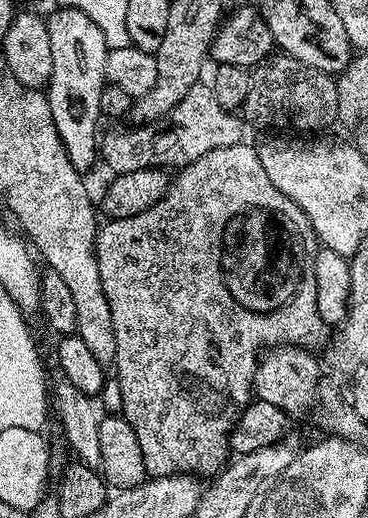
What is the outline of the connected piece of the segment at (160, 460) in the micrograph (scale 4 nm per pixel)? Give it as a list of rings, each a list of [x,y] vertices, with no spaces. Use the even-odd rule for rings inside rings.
[[[243,141],[225,149],[214,149],[188,166],[181,168],[171,178],[170,187],[160,201],[136,217],[111,219],[101,224],[98,238],[94,241],[94,252],[100,269],[100,281],[104,285],[104,297],[111,301],[112,329],[116,333],[116,353],[113,366],[118,367],[118,389],[123,418],[129,421],[136,432],[140,451],[144,458],[147,476],[158,478],[166,475],[193,474],[198,477],[217,474],[228,462],[229,436],[242,410],[252,401],[254,395],[254,374],[264,348],[279,345],[293,345],[307,349],[321,348],[327,342],[328,324],[316,309],[316,275],[314,258],[319,249],[318,238],[308,221],[304,209],[290,195],[272,183],[261,165],[258,150]],[[110,242],[126,243],[123,247],[110,247]]]

